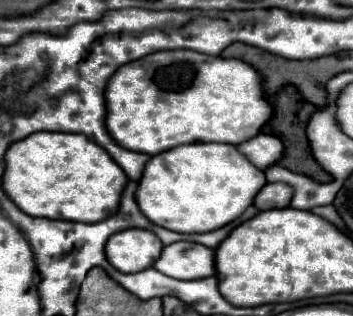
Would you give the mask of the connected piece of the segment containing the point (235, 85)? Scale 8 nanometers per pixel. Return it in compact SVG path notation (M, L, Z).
M159 51L127 63L109 79L107 91L107 131L125 149L159 155L185 143L231 143L239 145L259 133L271 119L271 105L263 91L263 77L241 59L211 57L197 51Z

